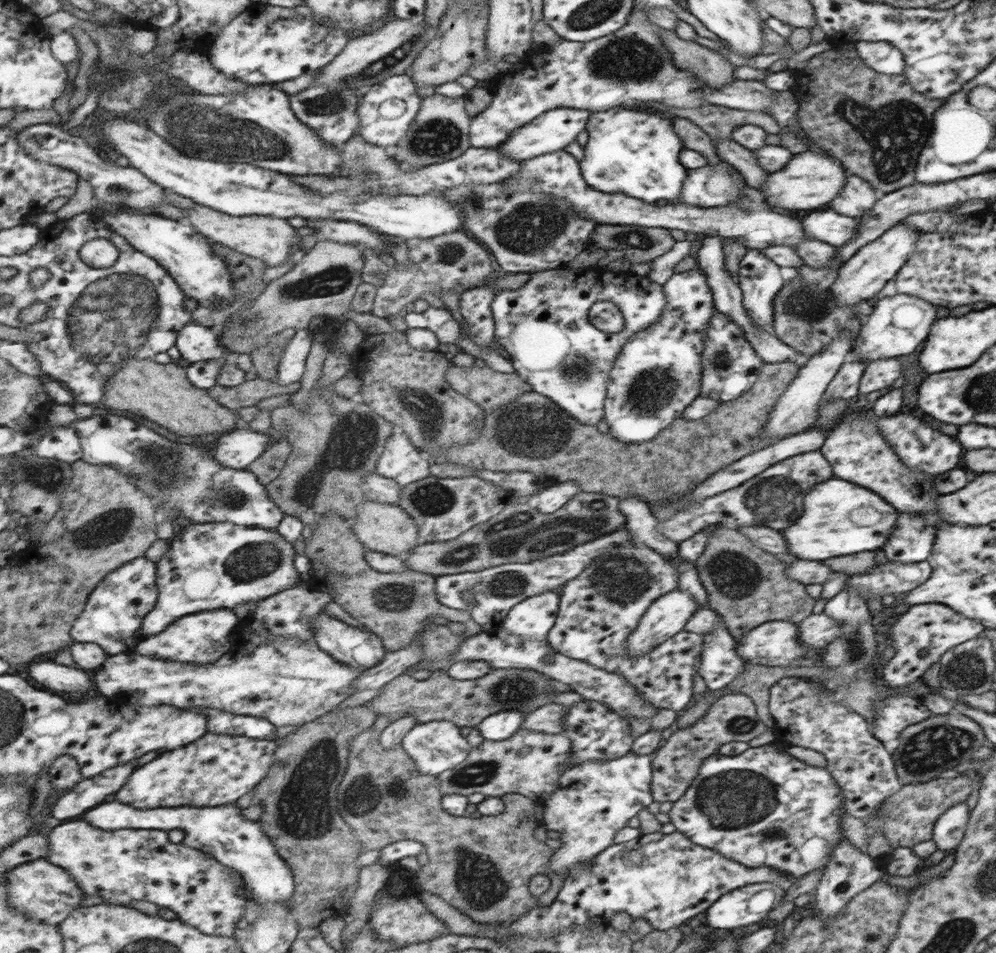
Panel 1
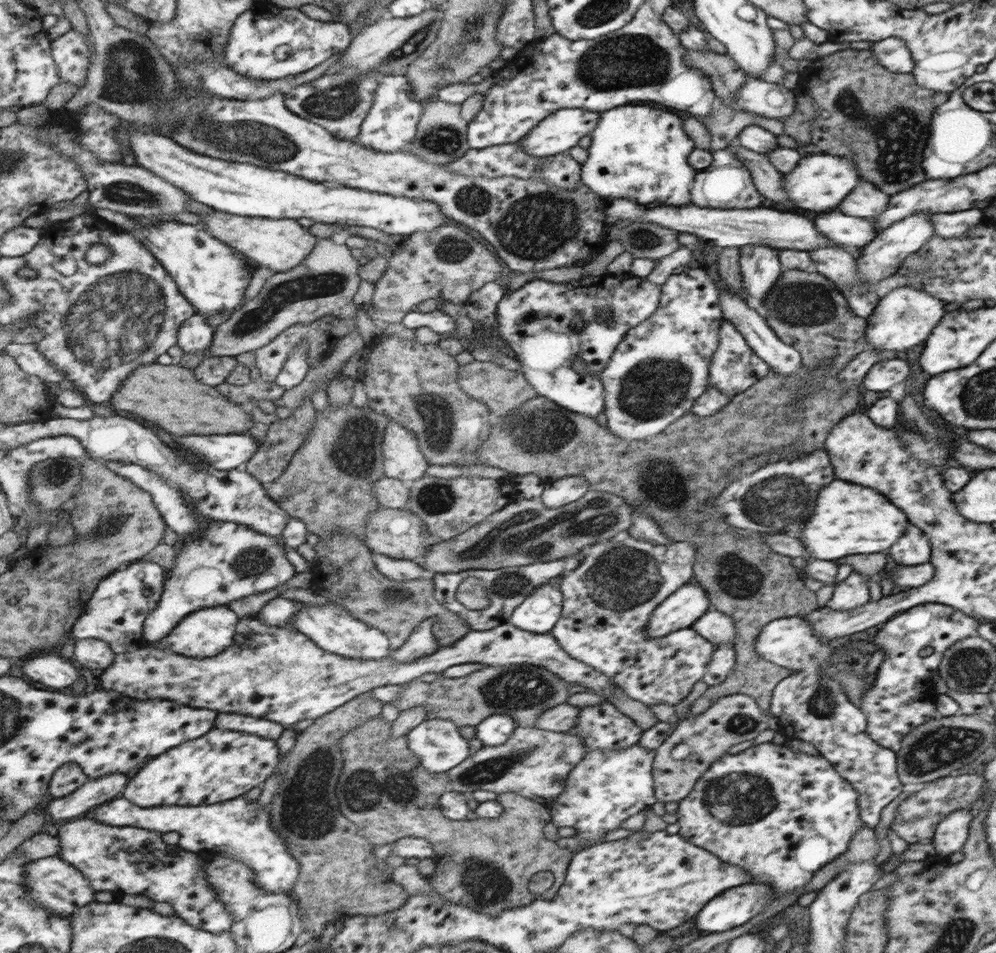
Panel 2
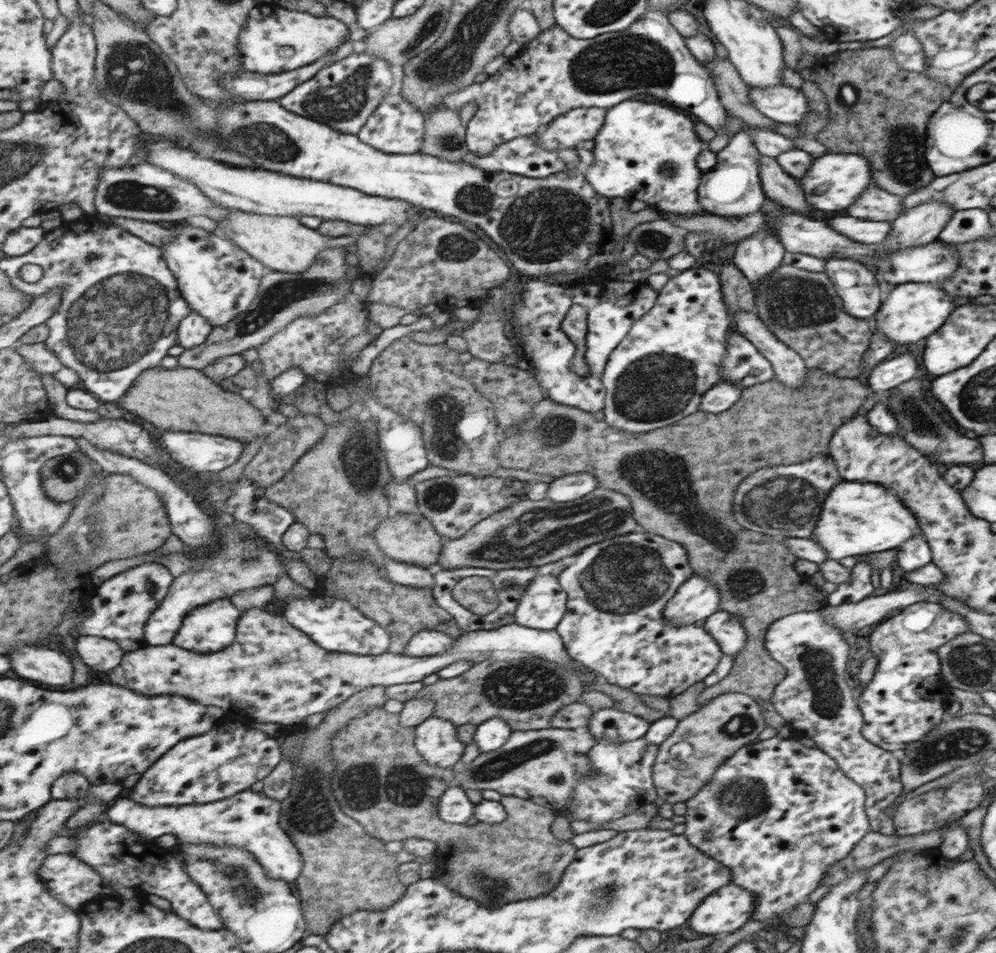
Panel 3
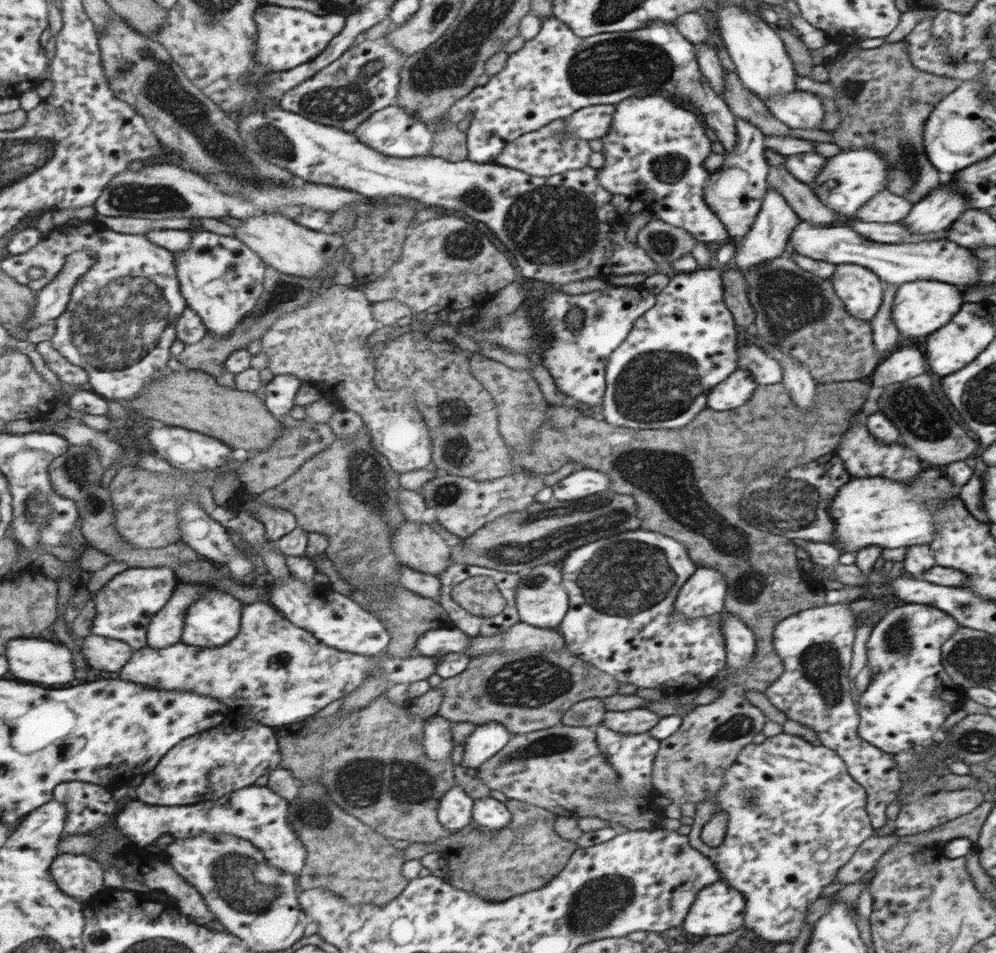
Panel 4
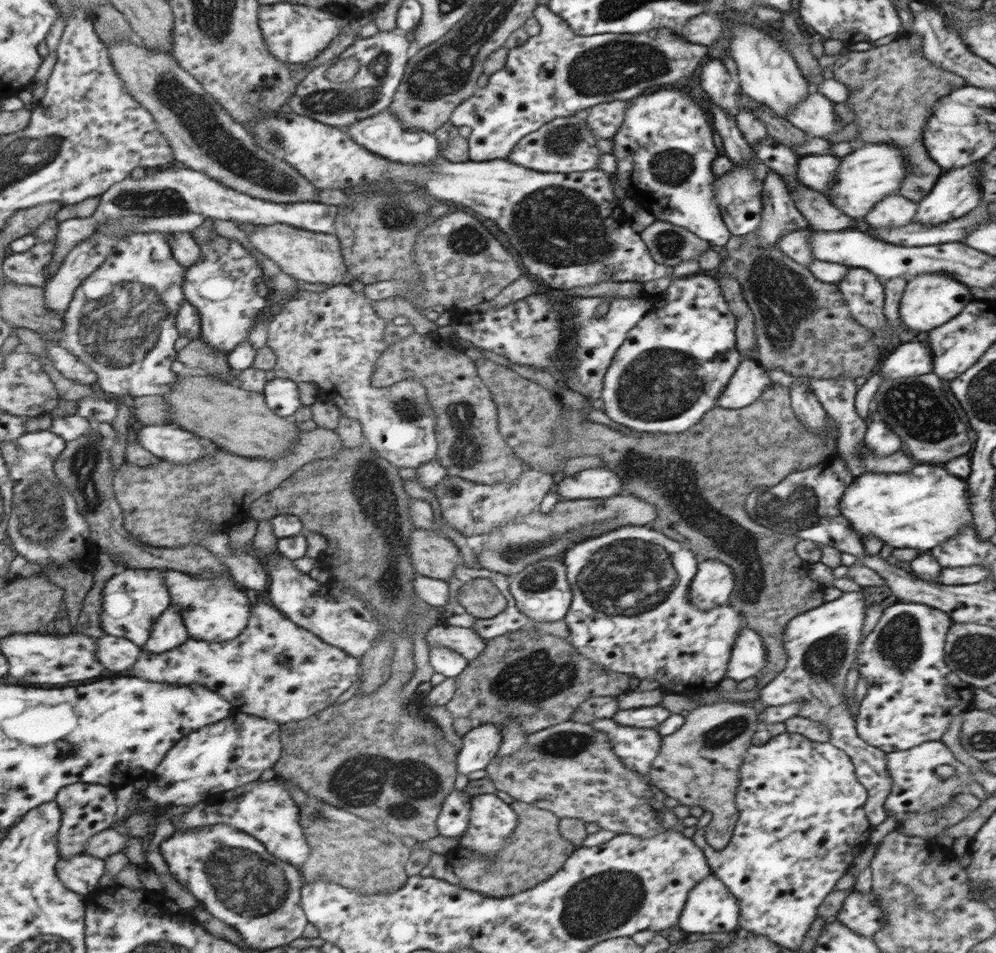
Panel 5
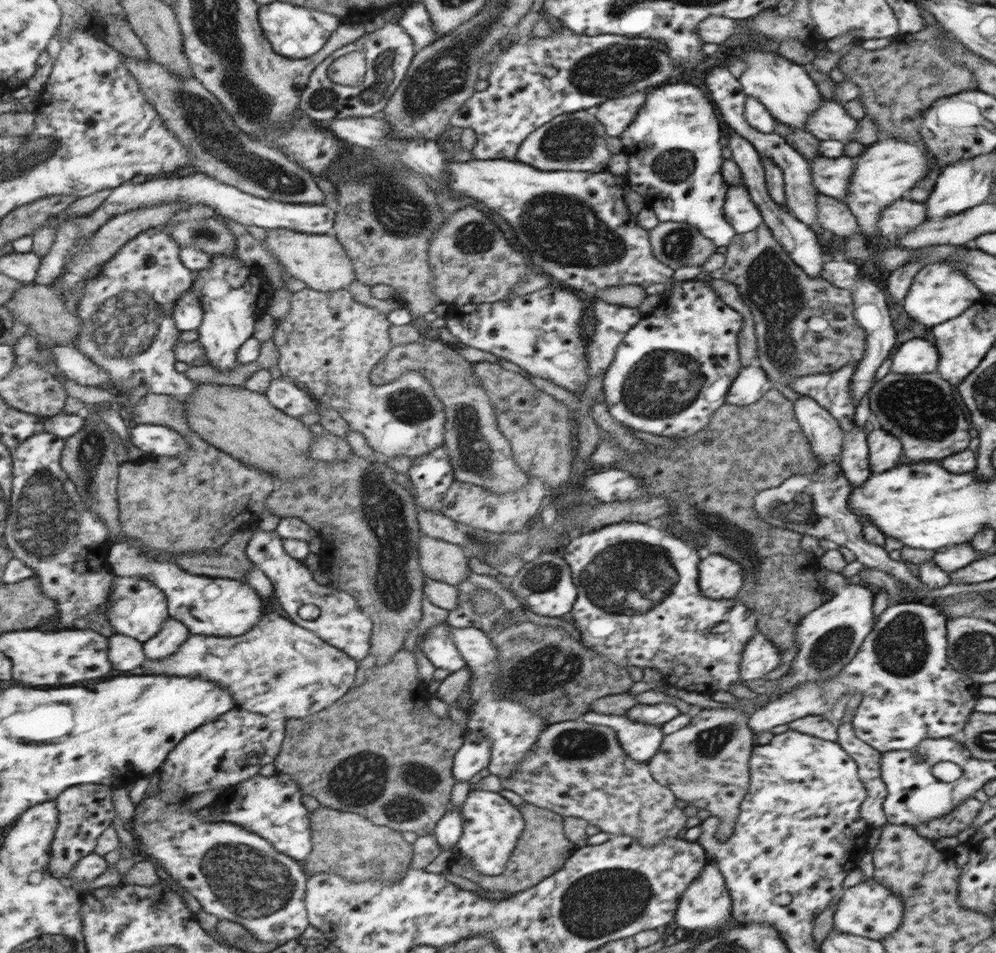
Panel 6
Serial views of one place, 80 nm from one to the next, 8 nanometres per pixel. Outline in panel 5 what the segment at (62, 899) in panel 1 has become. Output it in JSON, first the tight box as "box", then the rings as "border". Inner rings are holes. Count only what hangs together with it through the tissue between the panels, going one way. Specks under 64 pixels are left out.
{"box":[57,853,105,899],"border":[[[83,853],[69,860],[60,859],[57,869],[59,878],[69,890],[88,899],[90,893],[101,888],[99,882],[105,874],[105,859]]]}

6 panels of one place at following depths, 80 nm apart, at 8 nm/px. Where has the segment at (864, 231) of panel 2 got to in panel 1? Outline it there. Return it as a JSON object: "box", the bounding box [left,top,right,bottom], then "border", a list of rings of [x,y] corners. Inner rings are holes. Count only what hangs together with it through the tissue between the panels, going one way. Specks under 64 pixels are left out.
{"box":[799,208,856,247],"border":[[[830,208],[807,211],[799,218],[802,230],[813,240],[833,247],[844,245],[856,235],[856,218],[841,216]]]}

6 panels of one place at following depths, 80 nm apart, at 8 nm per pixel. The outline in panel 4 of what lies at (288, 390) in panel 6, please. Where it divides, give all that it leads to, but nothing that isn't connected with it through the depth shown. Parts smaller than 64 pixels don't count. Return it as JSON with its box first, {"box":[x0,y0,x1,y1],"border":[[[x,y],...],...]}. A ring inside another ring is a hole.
{"box":[265,375,302,415],"border":[[[282,375],[267,383],[265,403],[274,415],[289,414],[295,406],[295,396],[301,388],[302,380],[295,375]]]}

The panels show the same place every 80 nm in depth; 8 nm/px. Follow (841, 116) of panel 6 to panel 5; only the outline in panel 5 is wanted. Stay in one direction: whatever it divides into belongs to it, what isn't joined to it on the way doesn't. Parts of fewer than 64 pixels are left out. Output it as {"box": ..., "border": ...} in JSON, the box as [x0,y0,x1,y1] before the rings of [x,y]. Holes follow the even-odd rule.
{"box":[784,91,843,138],"border":[[[814,91],[806,101],[795,105],[784,119],[809,137],[833,138],[843,128],[835,125],[833,103]]]}

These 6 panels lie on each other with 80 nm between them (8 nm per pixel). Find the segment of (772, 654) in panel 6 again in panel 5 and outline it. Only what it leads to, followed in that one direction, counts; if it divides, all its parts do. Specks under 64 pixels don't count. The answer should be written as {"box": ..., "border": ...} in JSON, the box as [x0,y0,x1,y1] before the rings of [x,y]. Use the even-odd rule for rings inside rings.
{"box":[727,627,765,682],"border":[[[746,627],[739,630],[738,640],[731,652],[727,677],[738,682],[753,676],[764,665],[765,652],[760,637],[753,630]]]}

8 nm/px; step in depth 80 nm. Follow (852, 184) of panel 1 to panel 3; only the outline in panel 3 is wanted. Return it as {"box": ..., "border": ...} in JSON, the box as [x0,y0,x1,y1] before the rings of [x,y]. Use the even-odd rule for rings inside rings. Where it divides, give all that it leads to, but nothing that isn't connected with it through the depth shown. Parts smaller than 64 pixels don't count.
{"box":[842,184,903,222],"border":[[[875,184],[865,190],[854,204],[842,213],[861,220],[891,222],[903,212],[899,196],[889,194]]]}

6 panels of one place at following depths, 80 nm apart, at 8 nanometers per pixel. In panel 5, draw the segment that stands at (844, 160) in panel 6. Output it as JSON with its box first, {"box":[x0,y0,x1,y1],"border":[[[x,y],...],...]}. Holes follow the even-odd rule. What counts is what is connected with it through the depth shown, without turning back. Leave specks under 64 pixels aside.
{"box":[796,155,841,194],"border":[[[804,155],[797,160],[796,175],[800,184],[826,194],[835,182],[835,171],[841,158],[831,155]]]}

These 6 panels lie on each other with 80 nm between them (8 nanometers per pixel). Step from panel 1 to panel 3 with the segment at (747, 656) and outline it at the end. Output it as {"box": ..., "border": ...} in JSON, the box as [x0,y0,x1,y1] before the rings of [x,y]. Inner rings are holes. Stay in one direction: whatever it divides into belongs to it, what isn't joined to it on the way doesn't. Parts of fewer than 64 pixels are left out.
{"box":[765,610,901,836],"border":[[[819,610],[795,611],[773,622],[766,634],[765,647],[771,658],[787,670],[787,674],[775,685],[768,701],[773,705],[775,712],[783,718],[785,724],[794,730],[799,730],[794,732],[795,737],[810,738],[819,750],[830,755],[838,763],[839,769],[865,791],[865,811],[871,830],[887,836],[897,835],[892,819],[883,814],[883,808],[889,802],[893,802],[901,792],[899,762],[891,751],[883,752],[882,747],[875,746],[875,743],[869,742],[862,734],[861,728],[864,725],[862,712],[857,710],[858,706],[853,702],[849,685],[843,682],[843,670],[849,656],[849,646],[843,640],[843,634],[845,633],[839,631],[839,627],[834,626],[834,622],[830,622],[830,618],[826,618]]]}

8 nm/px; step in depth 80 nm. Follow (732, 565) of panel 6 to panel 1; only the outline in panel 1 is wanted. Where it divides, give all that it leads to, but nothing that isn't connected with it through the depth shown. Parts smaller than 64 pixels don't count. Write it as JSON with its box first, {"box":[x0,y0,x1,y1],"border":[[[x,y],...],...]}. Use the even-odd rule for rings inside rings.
{"box":[626,588,699,658],"border":[[[676,588],[659,597],[645,610],[638,628],[630,634],[626,651],[628,658],[639,658],[674,637],[699,607],[693,594]]]}

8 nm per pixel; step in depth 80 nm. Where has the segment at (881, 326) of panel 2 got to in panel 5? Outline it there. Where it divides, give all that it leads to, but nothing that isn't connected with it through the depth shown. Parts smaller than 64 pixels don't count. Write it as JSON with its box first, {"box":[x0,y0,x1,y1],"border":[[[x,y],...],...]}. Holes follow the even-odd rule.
{"box":[897,274,973,332],"border":[[[918,274],[907,280],[897,309],[900,321],[909,330],[928,332],[962,312],[973,298],[968,286],[945,274]]]}

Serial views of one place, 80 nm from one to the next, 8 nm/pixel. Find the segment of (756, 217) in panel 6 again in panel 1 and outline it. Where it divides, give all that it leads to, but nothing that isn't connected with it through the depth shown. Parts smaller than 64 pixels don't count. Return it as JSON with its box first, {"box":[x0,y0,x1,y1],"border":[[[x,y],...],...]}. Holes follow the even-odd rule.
{"box":[679,158,744,207],"border":[[[717,158],[719,163],[713,167],[687,170],[687,178],[683,182],[679,203],[697,207],[718,207],[734,203],[744,179],[733,166]]]}

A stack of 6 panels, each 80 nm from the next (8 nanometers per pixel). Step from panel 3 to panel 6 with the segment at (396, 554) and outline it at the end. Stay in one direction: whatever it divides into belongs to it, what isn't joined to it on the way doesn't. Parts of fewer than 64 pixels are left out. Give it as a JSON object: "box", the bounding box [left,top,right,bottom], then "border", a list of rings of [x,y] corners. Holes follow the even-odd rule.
{"box":[418,535,471,587],"border":[[[422,535],[418,555],[419,567],[429,579],[455,587],[471,574],[468,556],[455,544]]]}

